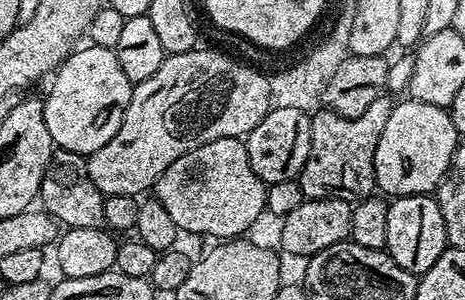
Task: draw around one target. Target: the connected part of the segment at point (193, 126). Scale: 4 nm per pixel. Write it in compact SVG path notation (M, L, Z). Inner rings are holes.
M196 49L180 55L167 55L153 77L132 86L125 117L121 117L121 129L117 129L101 149L86 156L89 176L104 196L142 196L154 188L161 173L165 173L177 157L185 157L185 153L209 145L209 141L243 139L261 125L271 108L270 78L266 74L263 76L219 51Z

